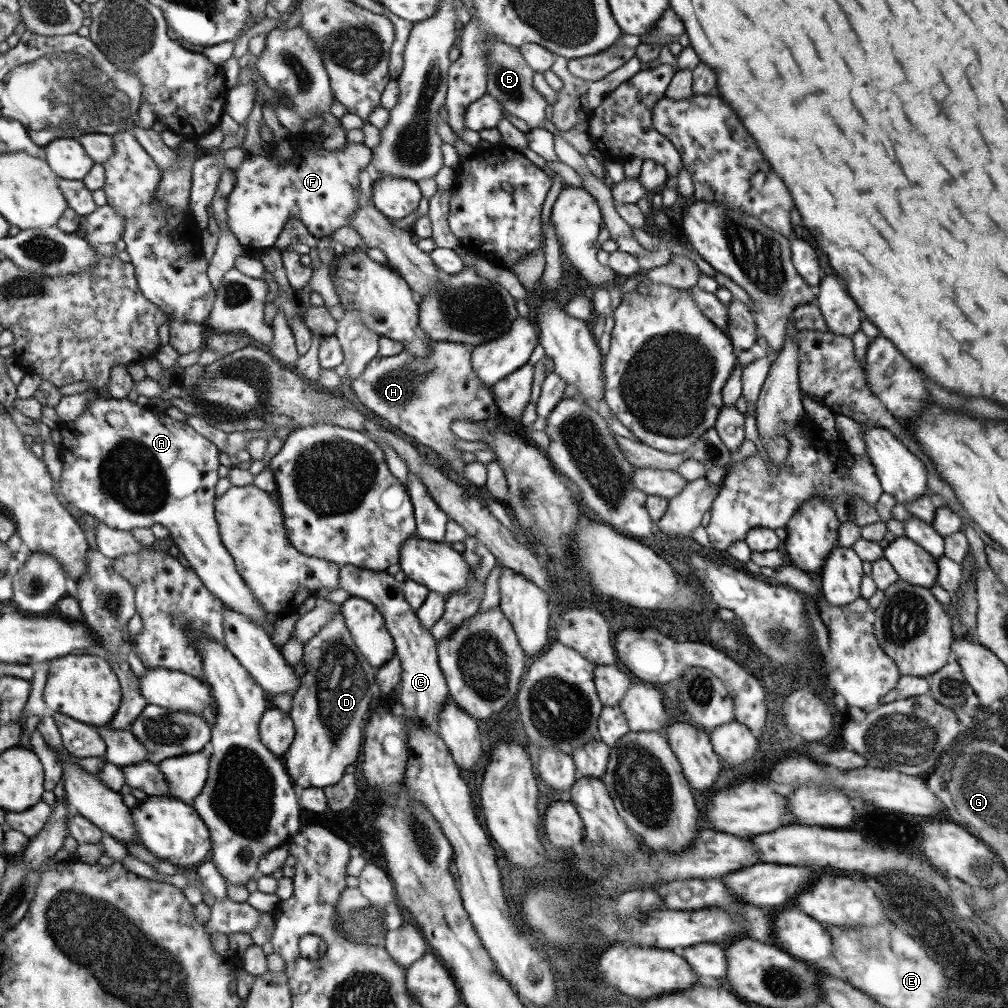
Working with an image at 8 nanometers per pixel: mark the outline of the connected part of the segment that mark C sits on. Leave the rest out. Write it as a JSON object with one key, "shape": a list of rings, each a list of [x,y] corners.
{"shape":[[[342,564],[338,568],[338,588],[348,592],[351,597],[368,600],[384,618],[384,625],[391,635],[394,652],[400,667],[399,702],[403,707],[405,721],[415,726],[437,728],[437,714],[448,695],[448,689],[437,662],[436,642],[427,629],[420,626],[419,619],[404,599],[402,583],[393,579],[385,571],[372,571],[357,568],[352,564]]]}

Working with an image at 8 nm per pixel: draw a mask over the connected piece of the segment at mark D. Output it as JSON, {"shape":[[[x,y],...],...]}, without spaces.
{"shape":[[[339,611],[331,615],[331,618],[303,645],[302,649],[303,656],[300,658],[300,662],[302,662],[303,666],[305,667],[305,672],[299,678],[301,684],[299,684],[297,692],[295,692],[295,694],[292,696],[290,711],[288,712],[288,716],[290,717],[294,727],[294,736],[293,741],[291,741],[291,744],[289,745],[289,749],[287,749],[282,757],[285,772],[287,772],[287,775],[290,776],[293,786],[295,786],[297,790],[307,787],[323,788],[338,783],[339,779],[345,772],[345,767],[351,765],[356,760],[357,755],[359,754],[359,748],[361,748],[362,745],[363,728],[366,724],[366,718],[371,712],[369,709],[369,703],[371,702],[371,698],[373,696],[373,688],[375,688],[375,686],[373,686],[374,676],[377,672],[377,669],[372,667],[363,658],[363,655],[355,646],[355,643],[353,642],[353,639],[345,626],[344,618]]]}

